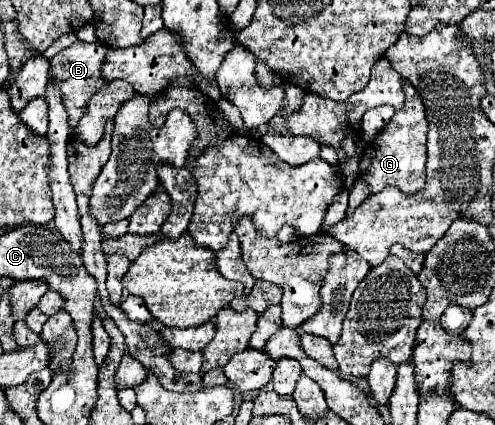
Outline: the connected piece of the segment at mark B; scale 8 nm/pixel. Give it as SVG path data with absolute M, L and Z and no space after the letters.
M76 41L70 49L60 51L52 61L52 75L56 75L56 83L60 83L60 95L64 99L64 105L68 107L68 125L70 129L74 129L78 125L78 121L82 119L88 99L92 95L96 95L96 91L102 91L102 87L108 85L106 79L102 79L102 63L106 59L106 51L108 47L100 41L96 43L84 43L84 41Z

